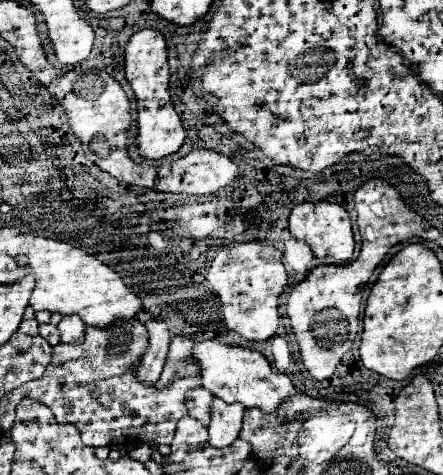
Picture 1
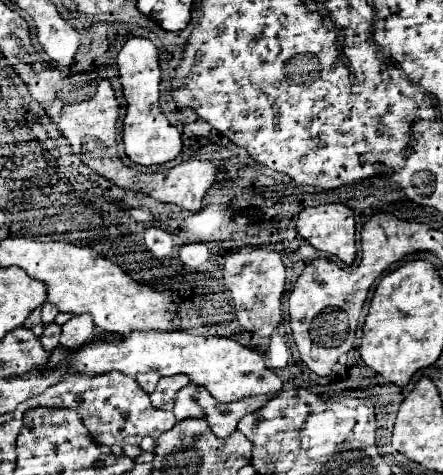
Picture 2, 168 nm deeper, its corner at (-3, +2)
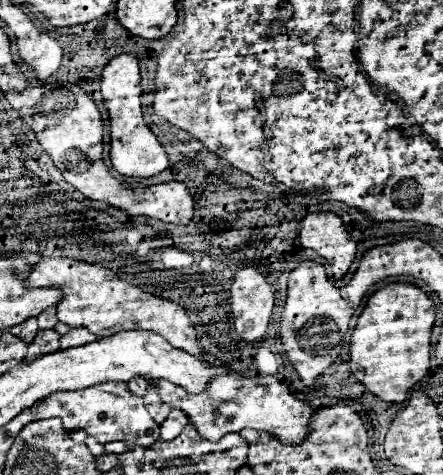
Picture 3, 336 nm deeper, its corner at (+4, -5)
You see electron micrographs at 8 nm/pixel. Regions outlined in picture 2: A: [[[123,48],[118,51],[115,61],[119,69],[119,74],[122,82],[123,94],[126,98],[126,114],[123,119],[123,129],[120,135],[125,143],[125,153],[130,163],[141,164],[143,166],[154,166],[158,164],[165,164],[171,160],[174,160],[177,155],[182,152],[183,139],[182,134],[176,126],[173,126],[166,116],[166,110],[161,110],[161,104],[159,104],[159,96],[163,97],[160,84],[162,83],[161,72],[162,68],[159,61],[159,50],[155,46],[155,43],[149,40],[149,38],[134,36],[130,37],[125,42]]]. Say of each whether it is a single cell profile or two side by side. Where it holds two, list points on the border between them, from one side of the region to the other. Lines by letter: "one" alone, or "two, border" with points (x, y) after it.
A: one

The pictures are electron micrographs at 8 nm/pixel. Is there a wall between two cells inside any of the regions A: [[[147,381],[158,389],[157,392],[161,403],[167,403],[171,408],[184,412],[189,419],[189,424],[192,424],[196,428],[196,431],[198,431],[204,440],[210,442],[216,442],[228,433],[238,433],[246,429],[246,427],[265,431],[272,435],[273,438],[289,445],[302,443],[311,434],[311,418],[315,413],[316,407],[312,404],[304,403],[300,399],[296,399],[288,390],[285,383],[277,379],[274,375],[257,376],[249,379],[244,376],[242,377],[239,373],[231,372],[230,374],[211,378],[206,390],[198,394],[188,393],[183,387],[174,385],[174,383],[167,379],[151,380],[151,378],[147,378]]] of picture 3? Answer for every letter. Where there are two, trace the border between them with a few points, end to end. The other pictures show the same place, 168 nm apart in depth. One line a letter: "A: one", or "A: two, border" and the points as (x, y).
A: one

